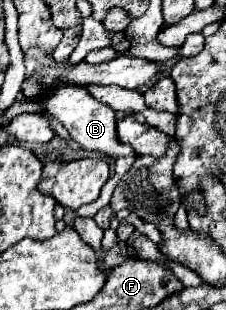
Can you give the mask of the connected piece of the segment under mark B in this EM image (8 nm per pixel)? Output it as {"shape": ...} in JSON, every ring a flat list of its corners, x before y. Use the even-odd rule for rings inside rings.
{"shape":[[25,81,23,83,23,95,27,99,37,99,41,93,47,93,45,111,63,123,63,127,69,131,71,139,77,141,83,151,97,151,97,153,103,153,109,159,135,155,133,147,129,143,121,143,119,137,117,137,115,111,109,105,103,105,103,103,95,101,85,89,79,89,77,85,71,85,71,87,57,87,55,91,49,93,47,87,41,85,39,81]]}

